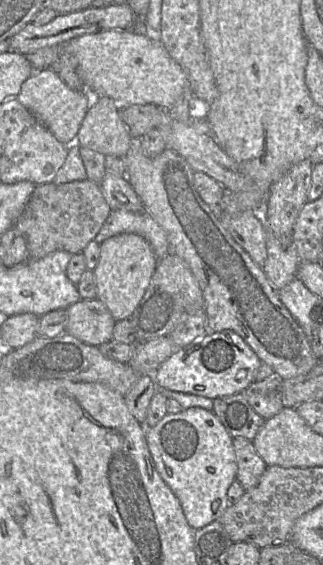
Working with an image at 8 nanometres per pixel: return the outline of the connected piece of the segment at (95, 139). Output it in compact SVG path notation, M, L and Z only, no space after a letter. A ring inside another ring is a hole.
M98 96L94 100L81 123L75 143L104 156L124 159L132 136L119 115L118 105L107 96Z

